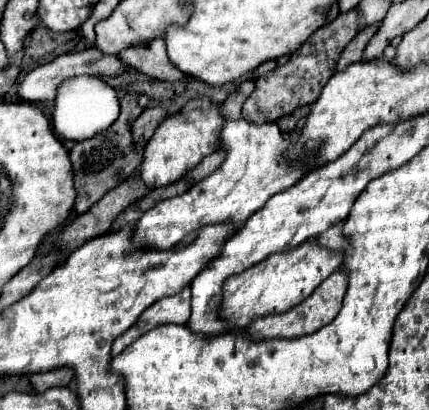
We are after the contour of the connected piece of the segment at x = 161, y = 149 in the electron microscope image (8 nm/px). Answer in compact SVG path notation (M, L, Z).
M195 99L187 103L179 113L169 115L153 133L143 149L143 161L137 169L139 177L143 179L145 187L157 189L171 185L185 177L195 165L201 163L207 155L217 151L219 143L219 129L223 125L223 117L219 113L219 105L211 103L209 99Z

